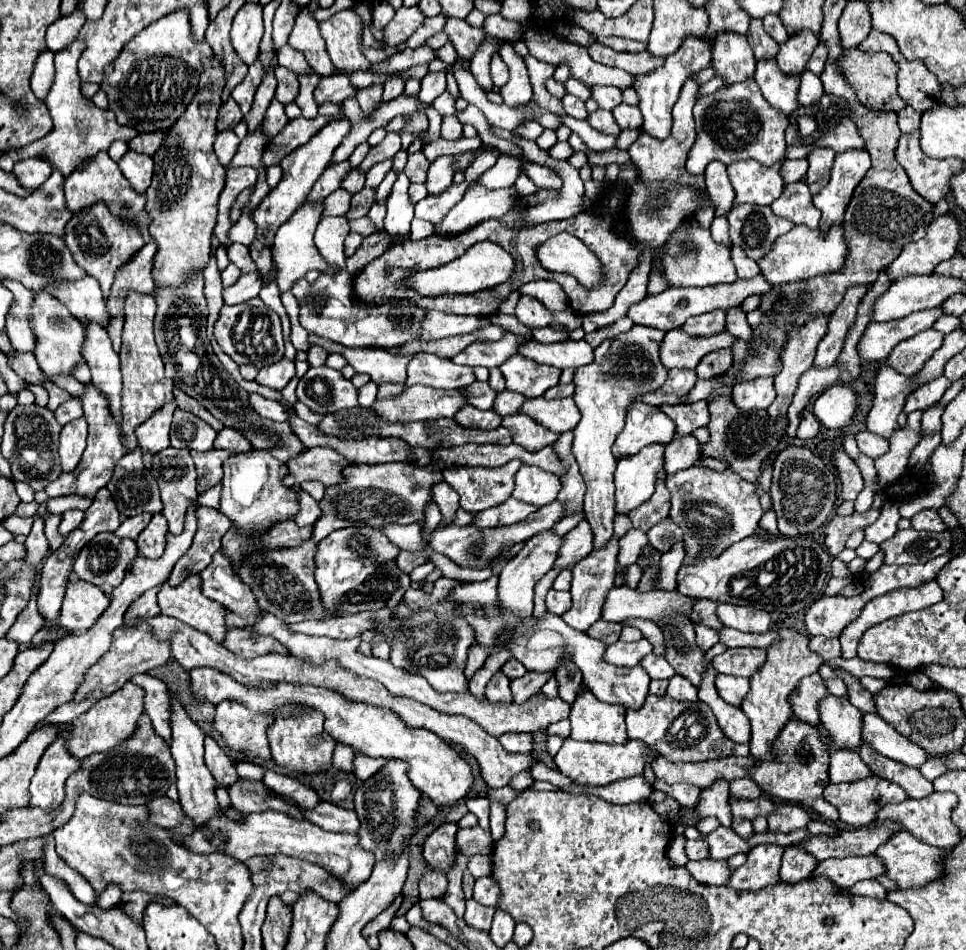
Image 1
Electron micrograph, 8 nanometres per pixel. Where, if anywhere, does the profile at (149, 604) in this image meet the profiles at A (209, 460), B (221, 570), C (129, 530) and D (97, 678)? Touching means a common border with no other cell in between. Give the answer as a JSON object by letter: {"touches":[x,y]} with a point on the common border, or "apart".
{"A":"apart","B":"apart","C":"apart","D":{"touches":[132,625]}}

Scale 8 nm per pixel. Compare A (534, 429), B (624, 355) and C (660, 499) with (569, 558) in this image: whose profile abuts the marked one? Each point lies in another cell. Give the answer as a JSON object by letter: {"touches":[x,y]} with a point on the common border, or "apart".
{"A":"apart","B":{"touches":[591,532]},"C":"apart"}

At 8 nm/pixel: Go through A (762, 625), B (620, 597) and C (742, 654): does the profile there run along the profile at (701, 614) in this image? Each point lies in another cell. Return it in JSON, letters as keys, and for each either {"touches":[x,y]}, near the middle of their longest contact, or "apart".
{"A":{"touches":[717,616]},"B":{"touches":[691,607]},"C":"apart"}

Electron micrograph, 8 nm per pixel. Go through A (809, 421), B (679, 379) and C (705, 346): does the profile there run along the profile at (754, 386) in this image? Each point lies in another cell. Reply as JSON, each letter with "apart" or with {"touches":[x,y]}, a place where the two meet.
{"A":"apart","B":"apart","C":"apart"}

